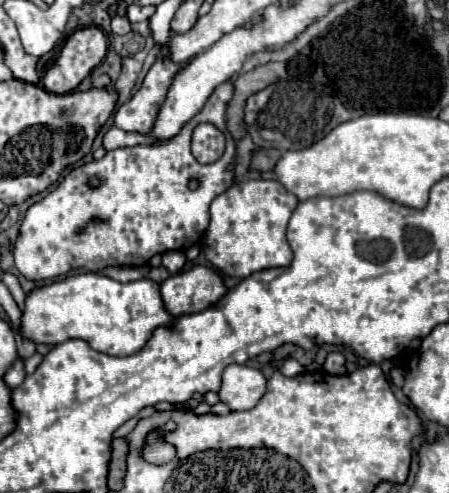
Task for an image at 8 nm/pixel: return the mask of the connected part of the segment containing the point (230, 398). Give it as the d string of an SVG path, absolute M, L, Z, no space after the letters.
M231 364L223 372L219 398L231 410L249 410L265 394L265 384L267 380L259 370L251 366Z

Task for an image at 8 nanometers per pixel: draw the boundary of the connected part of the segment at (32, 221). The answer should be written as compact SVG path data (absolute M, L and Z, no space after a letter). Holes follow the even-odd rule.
M225 82L215 88L209 96L205 108L191 118L183 130L165 142L149 144L149 146L133 146L133 148L119 148L107 152L101 160L93 160L83 164L67 174L63 182L49 192L41 202L29 206L25 220L19 230L19 238L15 242L15 268L27 280L49 280L71 270L89 270L101 272L107 266L145 266L155 254L165 254L169 250L181 250L195 246L201 242L205 228L209 226L209 204L211 200L225 192L229 184L233 184L233 164L235 164L235 142L225 128L225 108L229 104L229 96L233 96L233 84ZM211 122L225 134L225 152L213 164L199 164L191 154L191 134L197 124ZM91 176L101 178L101 186L91 188L87 180ZM197 180L199 186L189 190L189 182Z

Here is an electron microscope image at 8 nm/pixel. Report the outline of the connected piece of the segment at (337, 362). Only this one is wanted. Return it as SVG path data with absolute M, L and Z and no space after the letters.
M329 352L323 368L329 372L329 374L345 374L345 356L341 352Z

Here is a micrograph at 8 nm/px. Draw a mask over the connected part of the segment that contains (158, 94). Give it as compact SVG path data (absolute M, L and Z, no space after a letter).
M159 54L139 92L129 102L117 108L115 126L131 132L149 132L149 128L153 128L157 108L161 108L161 100L165 100L169 80L173 80L179 70L181 64L173 64L163 54Z

